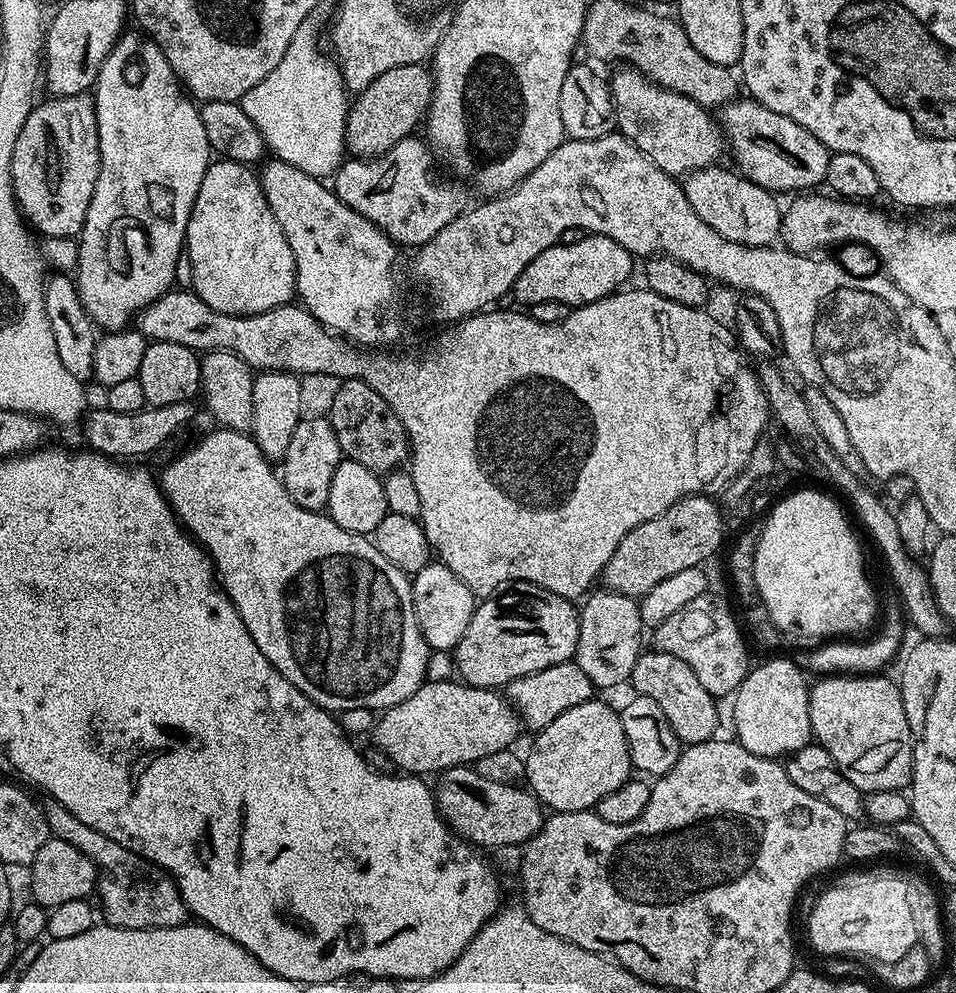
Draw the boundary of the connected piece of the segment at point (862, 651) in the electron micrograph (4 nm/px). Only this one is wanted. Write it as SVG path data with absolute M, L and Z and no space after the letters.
M893 602L885 612L883 609L878 627L867 637L869 640L861 648L859 644L861 641L856 638L828 638L817 643L820 644L817 648L808 648L805 652L795 653L794 659L797 666L804 669L805 673L817 672L815 675L820 678L837 674L880 674L896 655L897 657L901 655L905 647L904 624L906 628L906 613L899 603Z

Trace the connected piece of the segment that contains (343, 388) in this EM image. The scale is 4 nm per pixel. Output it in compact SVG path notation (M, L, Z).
M346 380L337 388L340 389L332 396L332 409L327 409L326 415L334 426L334 434L338 434L341 453L377 474L397 471L410 456L408 434L398 414L366 382Z

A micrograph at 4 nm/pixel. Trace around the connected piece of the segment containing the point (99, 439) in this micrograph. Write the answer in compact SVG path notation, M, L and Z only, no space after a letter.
M184 401L157 408L145 406L136 413L115 413L108 407L100 406L97 412L89 411L83 421L84 436L88 439L87 447L102 456L113 458L148 456L151 452L158 451L179 428L184 428L191 422L192 407L189 401Z

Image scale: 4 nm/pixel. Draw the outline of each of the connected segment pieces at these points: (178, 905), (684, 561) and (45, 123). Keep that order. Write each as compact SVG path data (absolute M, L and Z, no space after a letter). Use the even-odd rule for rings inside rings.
M48 798L45 801L42 807L49 833L57 840L70 842L70 846L78 846L78 850L94 862L95 895L100 896L100 908L111 927L130 930L173 928L189 919L190 913L180 896L180 888L169 872L150 863L145 856L126 850L126 846L118 846L114 838L106 838L106 834L98 834L98 830L78 822L78 818L74 818L74 814L70 814L70 810L57 800Z
M708 494L683 496L674 506L670 506L658 518L650 518L622 542L618 542L618 550L614 550L614 558L606 562L602 573L602 584L605 589L617 592L623 596L639 598L644 596L658 582L671 578L682 570L699 568L720 548L724 540L724 516Z
M83 94L58 96L48 98L45 104L37 103L18 134L18 142L14 142L12 155L12 192L23 219L44 238L79 237L99 173L95 99Z

